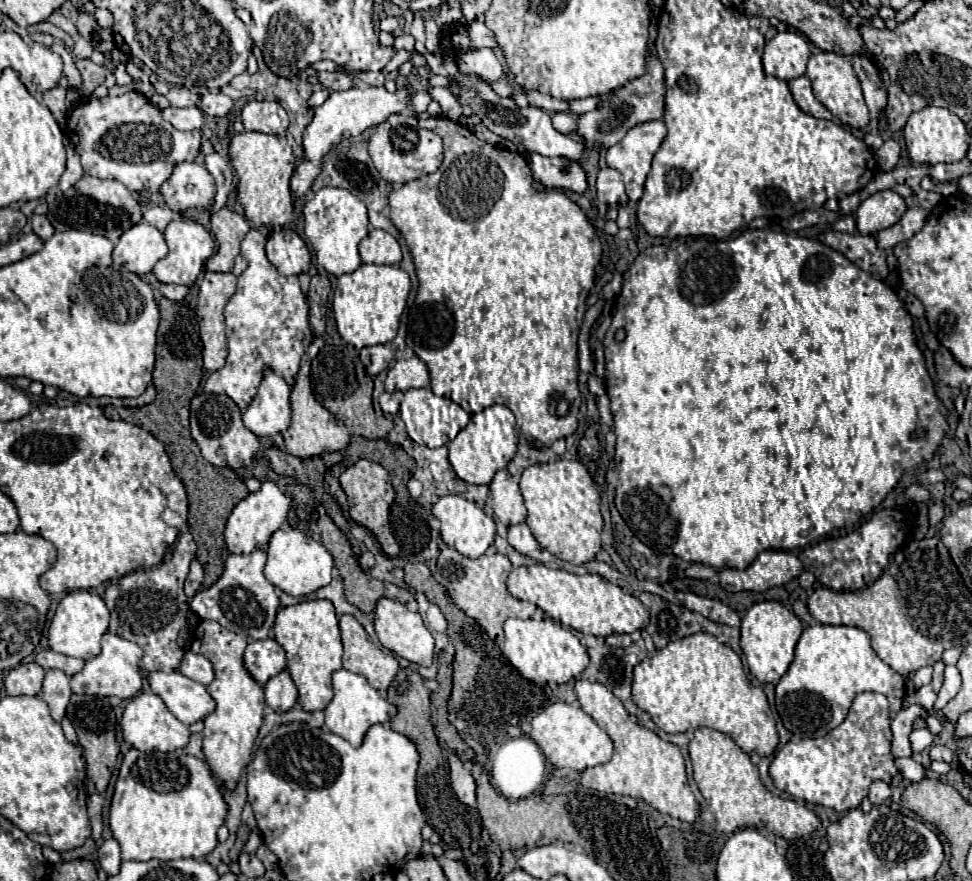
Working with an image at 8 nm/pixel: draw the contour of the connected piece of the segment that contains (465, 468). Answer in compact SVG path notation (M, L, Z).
M492 405L484 409L480 415L474 415L470 423L450 441L448 459L456 475L466 483L488 485L496 471L504 469L512 457L516 455L518 443L518 427L514 421L514 413L504 405Z

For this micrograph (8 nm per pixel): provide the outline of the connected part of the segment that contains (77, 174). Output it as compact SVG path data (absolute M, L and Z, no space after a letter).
M65 136L64 139L67 162L66 170L62 174L58 183L58 187L61 192L67 191L84 175L84 171L80 163L80 156L76 153L74 145L69 142L70 138L68 136Z

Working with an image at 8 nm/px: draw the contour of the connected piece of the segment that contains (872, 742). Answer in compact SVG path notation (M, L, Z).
M860 693L854 699L844 723L840 727L832 729L826 737L802 739L800 743L786 743L776 753L774 761L770 763L770 777L780 791L786 791L792 797L846 813L850 809L856 809L862 803L862 799L868 795L870 781L884 779L886 783L890 783L890 779L896 775L898 769L896 769L894 757L890 753L890 741L892 741L892 731L890 731L886 697L880 693Z

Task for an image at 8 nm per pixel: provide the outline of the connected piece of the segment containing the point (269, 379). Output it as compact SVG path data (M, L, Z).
M264 371L260 389L242 415L244 425L256 435L276 435L288 429L290 423L290 385L274 373Z

